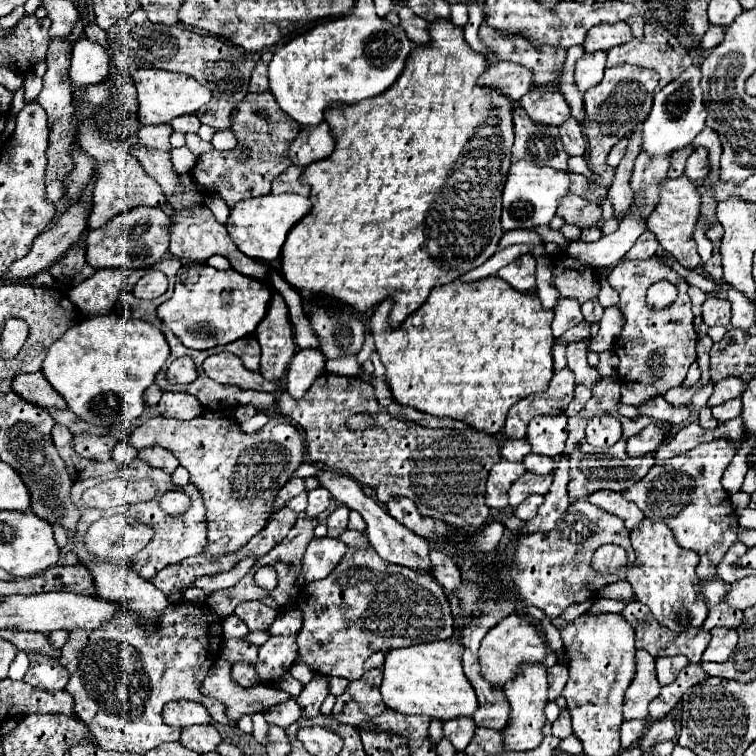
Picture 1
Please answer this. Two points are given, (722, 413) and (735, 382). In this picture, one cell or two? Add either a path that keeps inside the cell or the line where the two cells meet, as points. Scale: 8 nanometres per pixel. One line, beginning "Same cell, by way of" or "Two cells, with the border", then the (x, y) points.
Two cells, with the border (711, 408), (726, 403), (727, 401), (736, 398), (741, 398)

